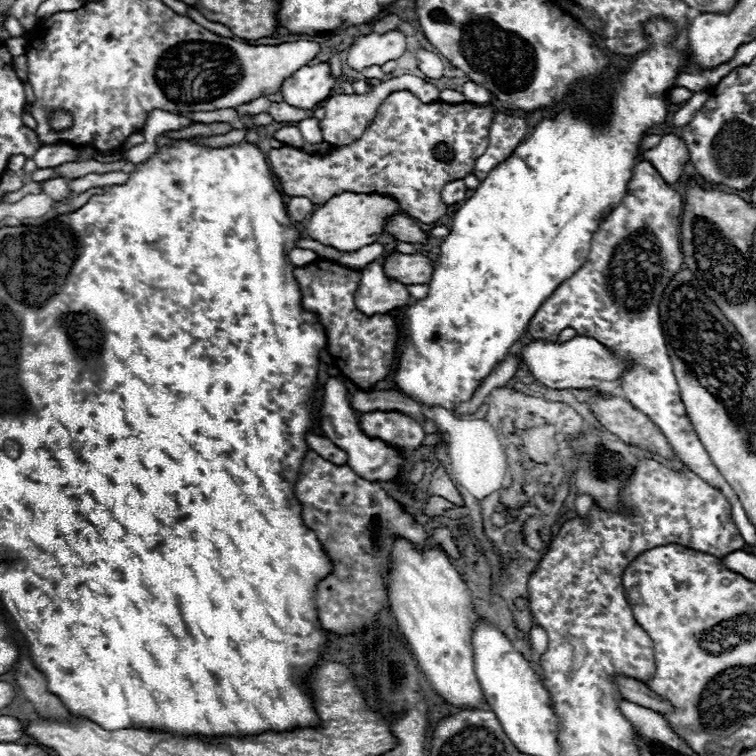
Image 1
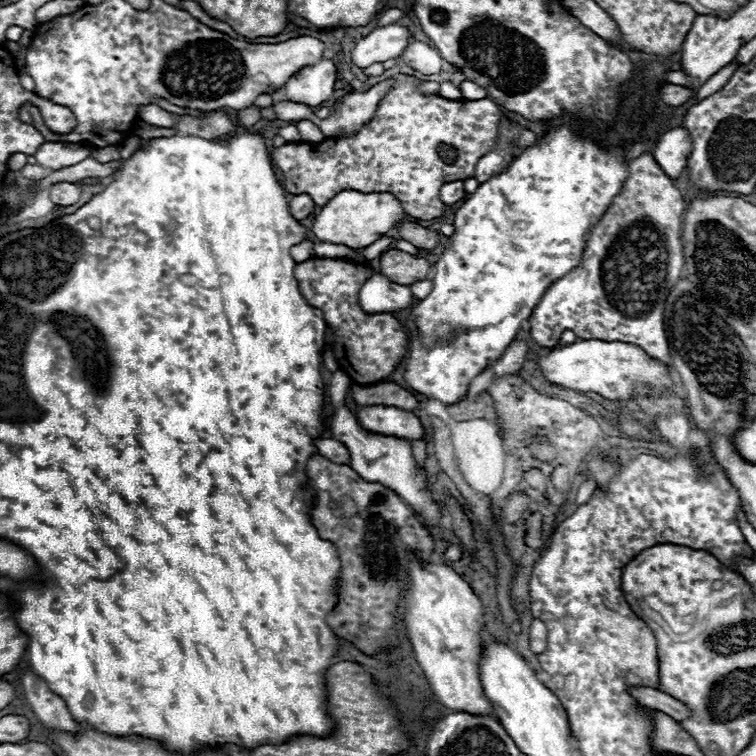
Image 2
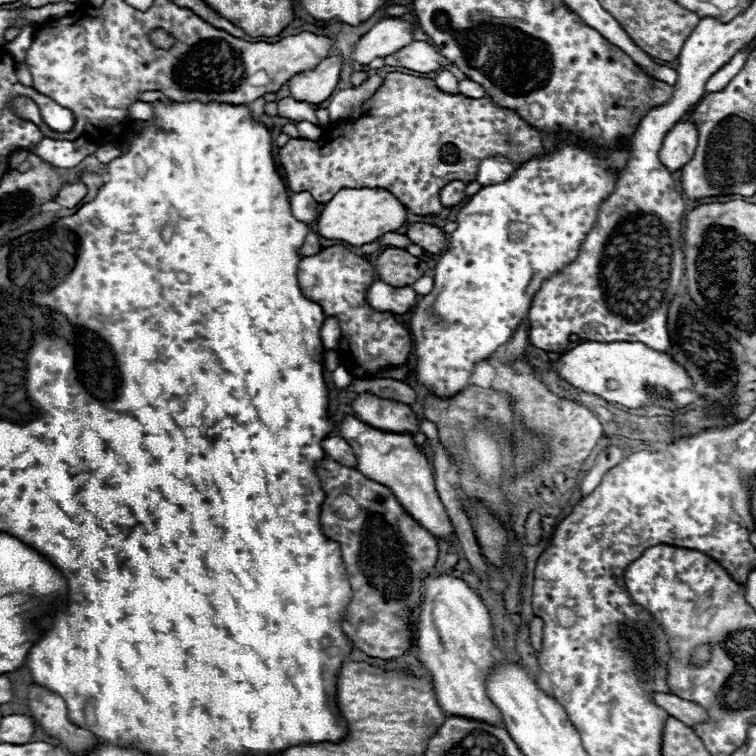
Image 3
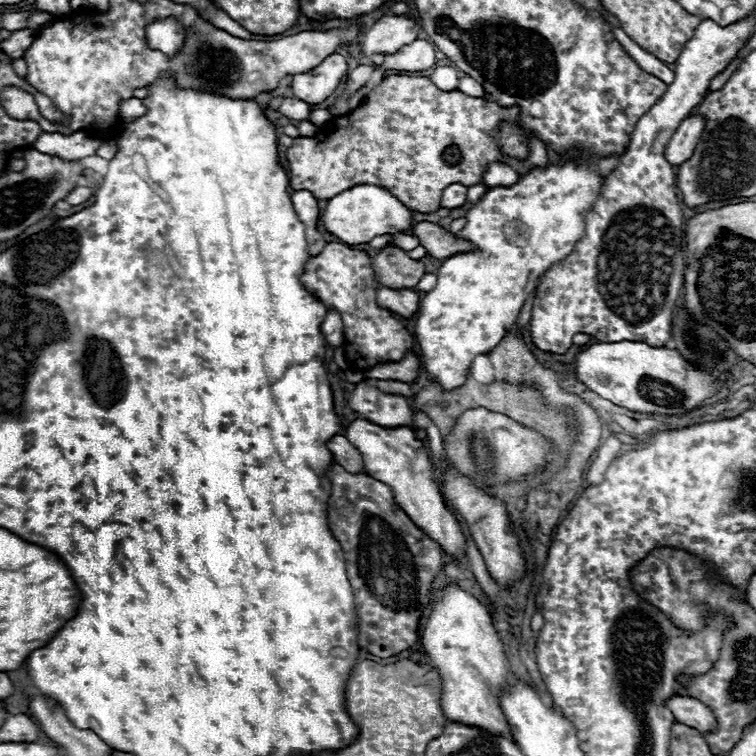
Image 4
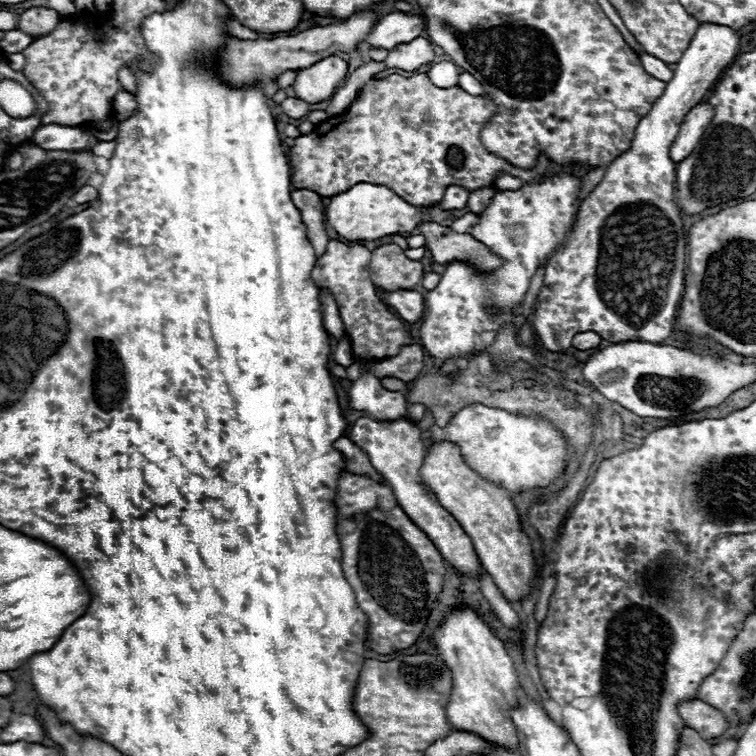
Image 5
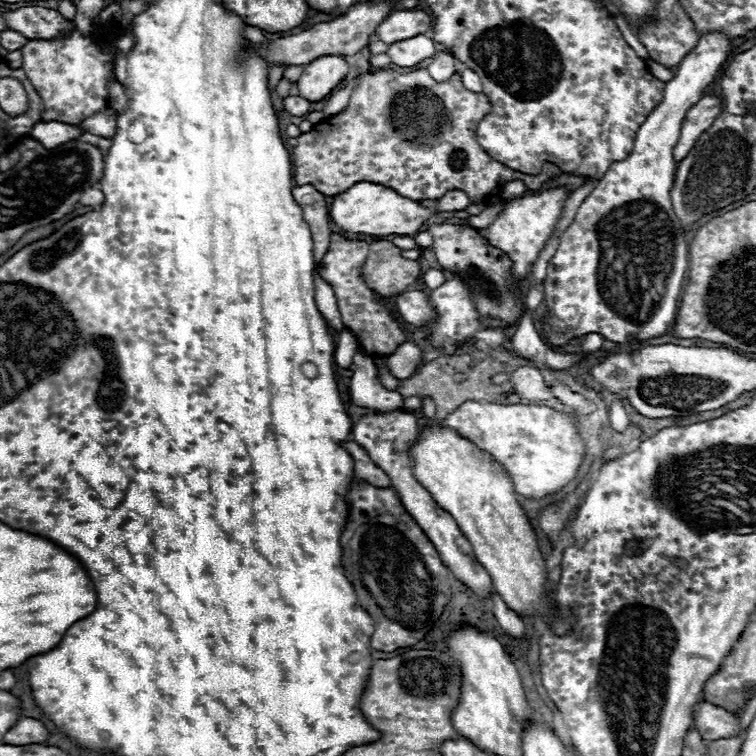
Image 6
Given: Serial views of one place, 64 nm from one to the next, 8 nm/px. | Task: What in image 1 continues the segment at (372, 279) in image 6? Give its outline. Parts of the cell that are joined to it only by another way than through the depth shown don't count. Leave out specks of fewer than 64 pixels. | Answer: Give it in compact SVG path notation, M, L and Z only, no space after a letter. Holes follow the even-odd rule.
M392 252L382 262L384 274L402 284L428 284L434 272L432 262L420 254Z

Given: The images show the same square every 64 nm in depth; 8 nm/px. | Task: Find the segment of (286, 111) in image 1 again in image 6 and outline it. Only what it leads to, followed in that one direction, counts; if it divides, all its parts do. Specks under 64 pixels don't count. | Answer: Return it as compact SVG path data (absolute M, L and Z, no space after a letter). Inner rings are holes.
M286 96L284 98L284 108L292 114L292 116L304 116L310 112L310 102L302 96Z

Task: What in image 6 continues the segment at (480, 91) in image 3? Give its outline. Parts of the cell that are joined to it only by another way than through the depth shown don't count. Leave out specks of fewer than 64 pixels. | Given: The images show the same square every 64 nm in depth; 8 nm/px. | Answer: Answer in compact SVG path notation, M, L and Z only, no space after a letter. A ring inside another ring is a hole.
M464 68L464 70L462 70L462 82L464 82L464 86L466 86L468 90L472 90L472 92L480 92L480 90L482 90L482 82L480 82L478 74L476 74L474 70L470 70L470 68Z

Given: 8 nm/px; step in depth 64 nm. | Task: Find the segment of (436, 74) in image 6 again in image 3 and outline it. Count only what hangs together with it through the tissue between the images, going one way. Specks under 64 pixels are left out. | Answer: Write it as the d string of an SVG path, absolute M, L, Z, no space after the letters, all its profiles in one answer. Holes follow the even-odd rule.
M442 70L438 72L438 76L434 78L436 86L442 90L442 92L448 92L448 94L458 94L458 80L456 76L450 72L450 70Z

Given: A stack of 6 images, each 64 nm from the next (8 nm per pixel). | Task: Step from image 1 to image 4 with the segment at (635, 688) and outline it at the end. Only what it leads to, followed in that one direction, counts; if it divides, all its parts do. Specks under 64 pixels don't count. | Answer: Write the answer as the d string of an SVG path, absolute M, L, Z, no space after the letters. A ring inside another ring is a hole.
M676 696L676 698L668 700L666 706L672 710L672 714L676 716L678 722L698 730L700 734L708 734L718 728L718 720L716 720L714 712L696 698Z

